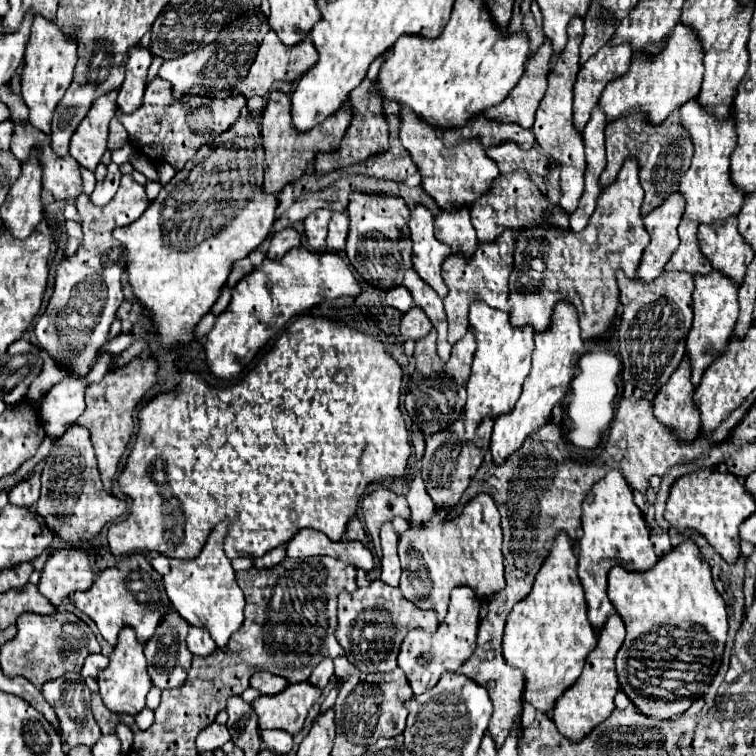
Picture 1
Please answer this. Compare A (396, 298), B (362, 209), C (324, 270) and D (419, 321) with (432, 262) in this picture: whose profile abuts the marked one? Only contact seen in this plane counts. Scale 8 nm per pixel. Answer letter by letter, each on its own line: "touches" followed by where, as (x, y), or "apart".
A: apart
B: touches (410, 239)
C: apart
D: apart

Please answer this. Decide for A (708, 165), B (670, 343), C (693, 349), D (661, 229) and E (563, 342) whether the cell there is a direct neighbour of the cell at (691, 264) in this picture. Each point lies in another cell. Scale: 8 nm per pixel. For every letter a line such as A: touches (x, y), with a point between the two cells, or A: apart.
A: touches (691, 221)
B: touches (679, 271)
C: touches (702, 274)
D: touches (678, 244)
E: apart

